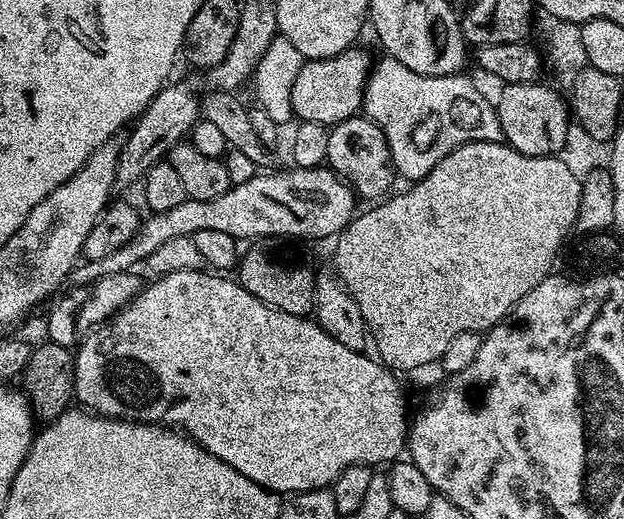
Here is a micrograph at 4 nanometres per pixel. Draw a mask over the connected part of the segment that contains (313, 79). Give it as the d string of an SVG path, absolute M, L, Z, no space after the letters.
M354 45L348 51L339 53L335 57L327 57L326 59L311 59L302 62L299 69L299 77L295 77L295 81L289 90L289 107L298 116L300 122L315 121L323 126L330 128L335 123L342 123L348 119L354 118L362 110L365 102L365 86L369 80L371 70L371 58L365 51L360 51L360 46Z

